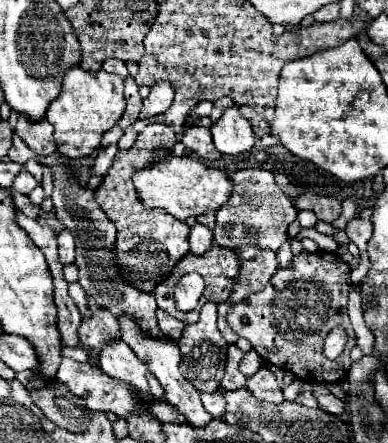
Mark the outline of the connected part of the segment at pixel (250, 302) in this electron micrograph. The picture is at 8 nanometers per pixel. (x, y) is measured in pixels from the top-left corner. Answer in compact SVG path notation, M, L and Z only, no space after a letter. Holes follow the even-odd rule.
M299 252L297 256L291 258L291 264L287 268L279 268L269 284L257 292L257 294L251 294L247 296L245 300L237 305L231 306L227 310L227 324L239 334L243 336L245 340L251 342L253 350L269 364L281 368L281 370L287 370L287 372L293 372L299 380L303 382L325 382L325 384L331 384L331 382L341 382L347 372L349 372L349 366L351 366L351 360L349 360L349 352L351 348L355 346L355 334L353 334L353 328L349 324L349 316L347 316L347 302L349 302L349 292L353 290L361 290L361 284L353 284L351 282L351 268L349 264L345 264L337 254L331 254L331 252ZM241 318L247 318L247 324L241 322ZM335 326L343 326L347 332L349 332L349 342L347 342L347 350L335 358L335 360L329 360L325 358L323 354L323 342L327 338L327 334L335 328Z

